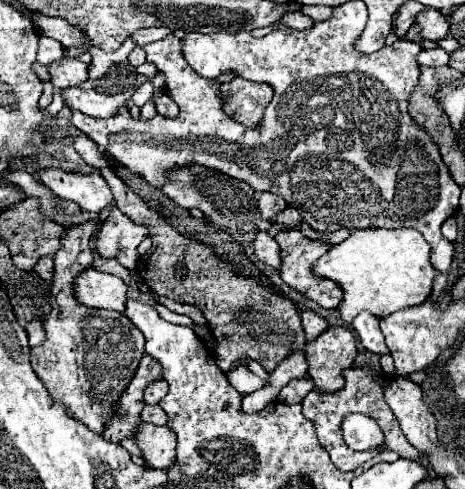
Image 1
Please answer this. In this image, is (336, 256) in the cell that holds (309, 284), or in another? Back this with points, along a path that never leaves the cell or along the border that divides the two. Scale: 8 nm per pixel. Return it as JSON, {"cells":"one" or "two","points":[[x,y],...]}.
{"cells":"two","points":[[331,246],[330,250],[312,266],[312,272],[320,278],[327,278],[332,280],[333,283],[338,284],[343,294],[342,301],[337,309]]}

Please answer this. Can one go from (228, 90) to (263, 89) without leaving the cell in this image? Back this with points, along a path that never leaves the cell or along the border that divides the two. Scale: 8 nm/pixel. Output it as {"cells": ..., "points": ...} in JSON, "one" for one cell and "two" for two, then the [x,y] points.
{"cells":"one","points":[[238,84]]}

